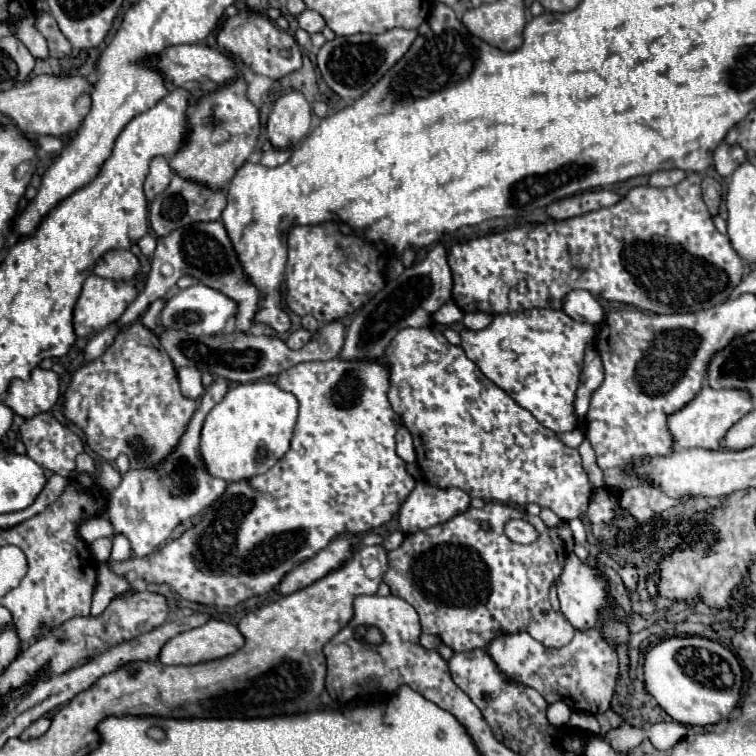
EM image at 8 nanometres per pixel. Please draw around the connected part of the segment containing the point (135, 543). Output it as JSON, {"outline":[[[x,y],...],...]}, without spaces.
{"outline":[[[216,378],[216,382],[212,382],[212,386],[206,388],[200,406],[194,418],[190,420],[186,434],[182,436],[182,442],[158,470],[128,470],[122,476],[120,486],[108,496],[108,514],[114,532],[124,534],[130,540],[136,556],[152,554],[160,544],[168,540],[168,536],[178,524],[182,524],[186,518],[194,514],[200,514],[204,508],[214,504],[224,494],[228,484],[220,478],[210,478],[210,474],[206,474],[198,444],[206,414],[226,396],[230,384],[232,382],[226,378]]]}

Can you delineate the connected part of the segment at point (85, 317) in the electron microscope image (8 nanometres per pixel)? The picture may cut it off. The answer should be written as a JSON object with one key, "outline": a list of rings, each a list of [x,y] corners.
{"outline":[[[90,274],[84,282],[82,294],[74,306],[74,332],[78,338],[86,338],[92,336],[100,330],[104,330],[106,326],[114,324],[120,320],[120,316],[126,312],[126,308],[136,300],[138,296],[138,288],[136,288],[136,280],[132,282],[114,282],[114,280],[106,280],[100,278],[96,274]]]}

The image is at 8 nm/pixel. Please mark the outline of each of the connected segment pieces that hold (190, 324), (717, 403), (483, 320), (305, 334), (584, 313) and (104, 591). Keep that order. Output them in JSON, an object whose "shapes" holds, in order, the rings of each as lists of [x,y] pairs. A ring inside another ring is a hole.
{"shapes":[[[[192,284],[186,290],[176,292],[172,298],[168,298],[162,316],[160,316],[160,324],[164,324],[166,328],[174,328],[174,330],[186,330],[188,334],[206,334],[206,336],[214,336],[214,334],[222,334],[226,322],[238,314],[238,304],[228,298],[226,294],[208,288],[206,284]]],[[[702,386],[700,394],[692,402],[668,416],[668,430],[674,438],[674,446],[706,450],[722,448],[726,432],[752,410],[750,400],[750,394],[742,394],[742,390],[710,390],[710,386]]],[[[472,312],[464,316],[464,324],[470,330],[482,330],[490,326],[490,322],[492,322],[492,314],[486,314],[486,312]]],[[[300,328],[300,330],[292,332],[292,334],[286,338],[286,346],[288,346],[290,350],[298,350],[298,348],[302,348],[308,340],[310,340],[310,332],[304,330],[304,328]]],[[[570,290],[562,298],[562,312],[568,314],[576,322],[598,324],[604,320],[602,306],[588,290]]],[[[102,562],[98,568],[98,590],[94,592],[94,598],[92,598],[92,616],[98,616],[114,596],[122,594],[128,588],[130,584],[124,578],[118,578],[116,574],[112,574],[108,570],[108,564]]]]}

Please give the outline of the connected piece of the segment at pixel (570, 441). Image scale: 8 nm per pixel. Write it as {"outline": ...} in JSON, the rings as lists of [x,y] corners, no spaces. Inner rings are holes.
{"outline":[[[576,428],[576,430],[570,430],[570,432],[566,432],[566,434],[560,434],[560,438],[562,438],[562,442],[564,442],[566,446],[570,446],[570,448],[578,448],[584,436],[582,436],[580,430]]]}

